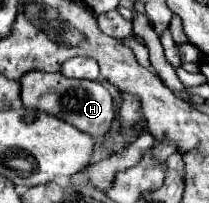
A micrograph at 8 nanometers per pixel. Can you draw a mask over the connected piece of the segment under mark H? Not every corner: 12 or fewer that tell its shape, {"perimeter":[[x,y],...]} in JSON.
{"perimeter":[[30,71],[26,109],[44,111],[92,137],[116,117],[98,81]]}

